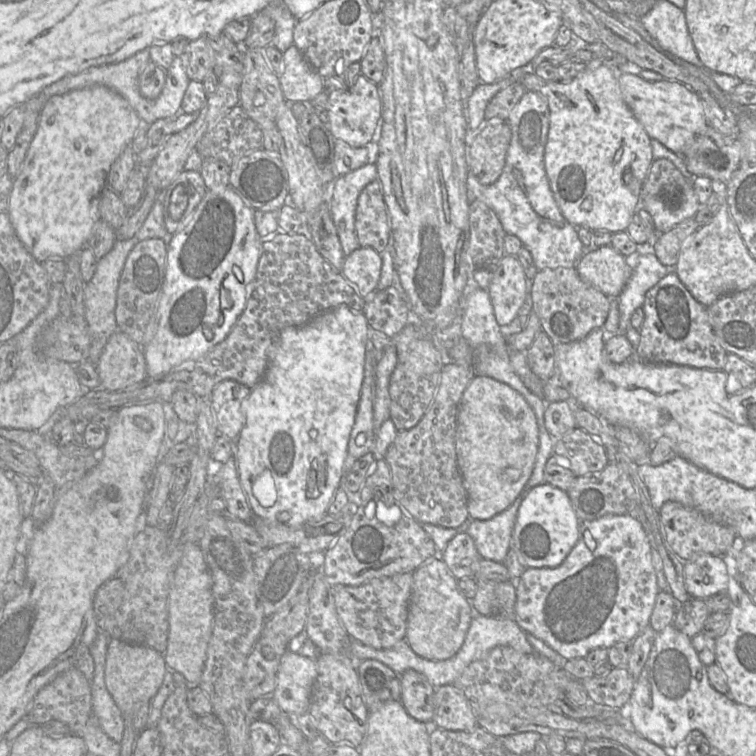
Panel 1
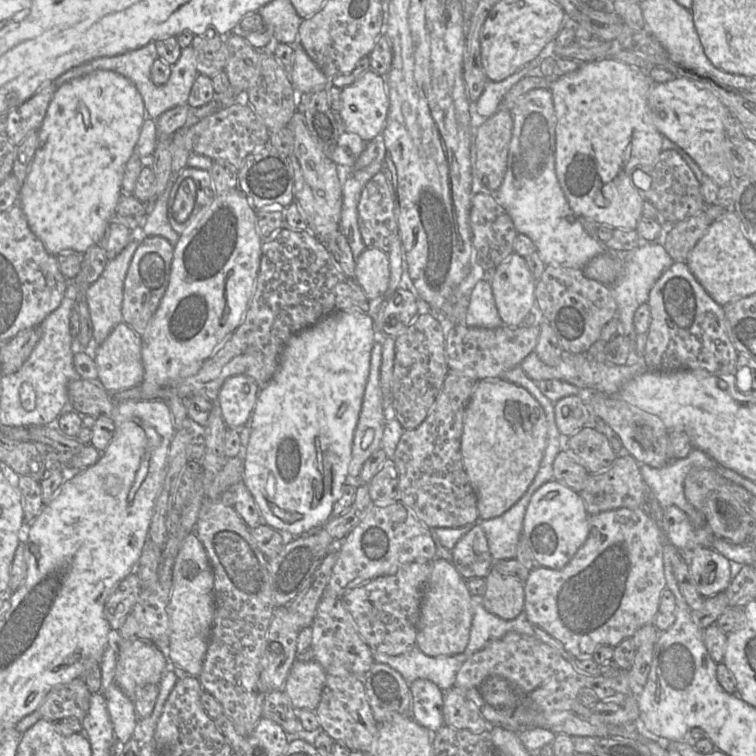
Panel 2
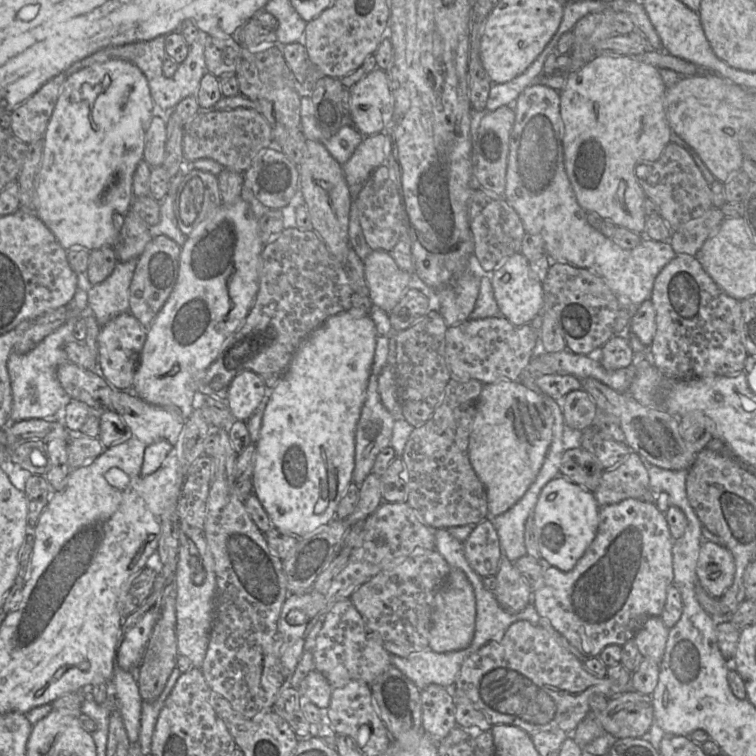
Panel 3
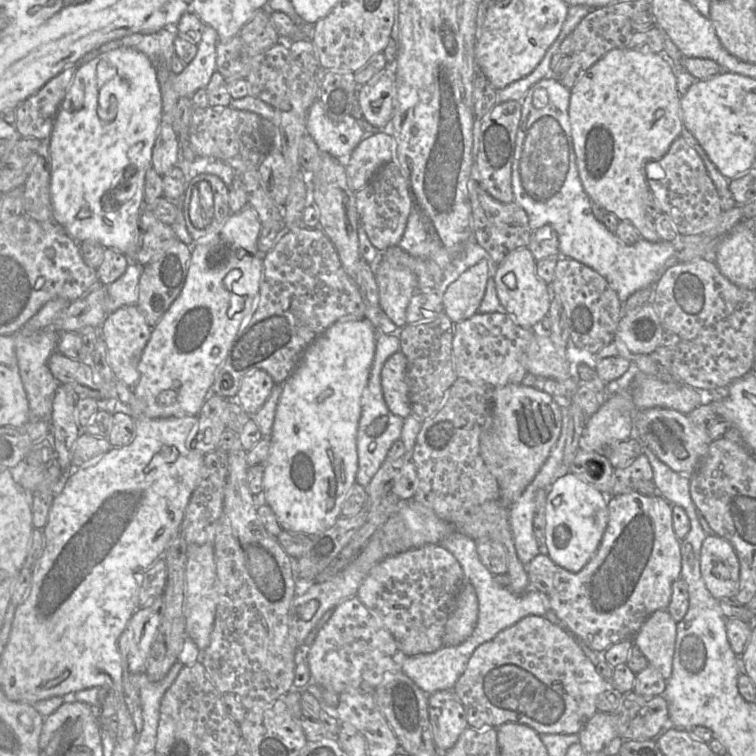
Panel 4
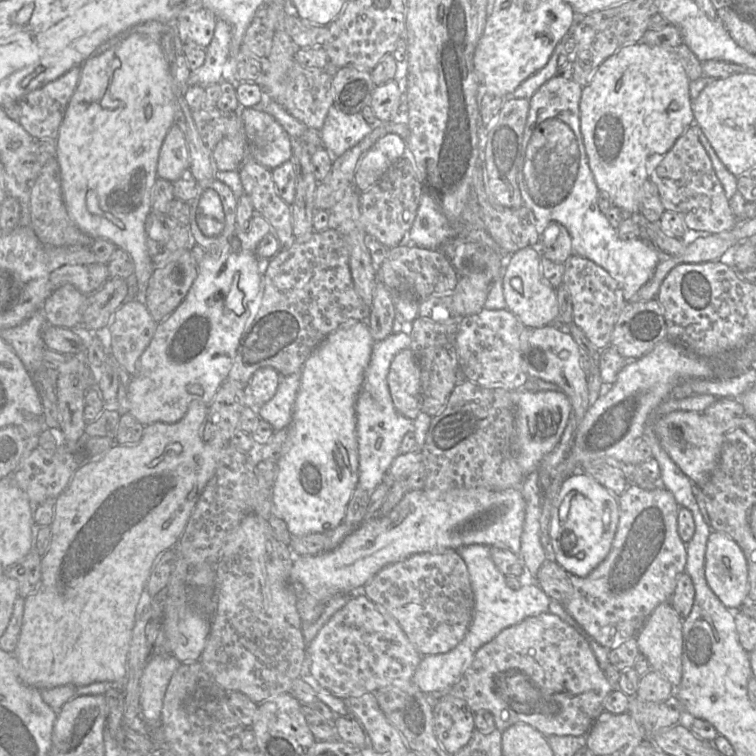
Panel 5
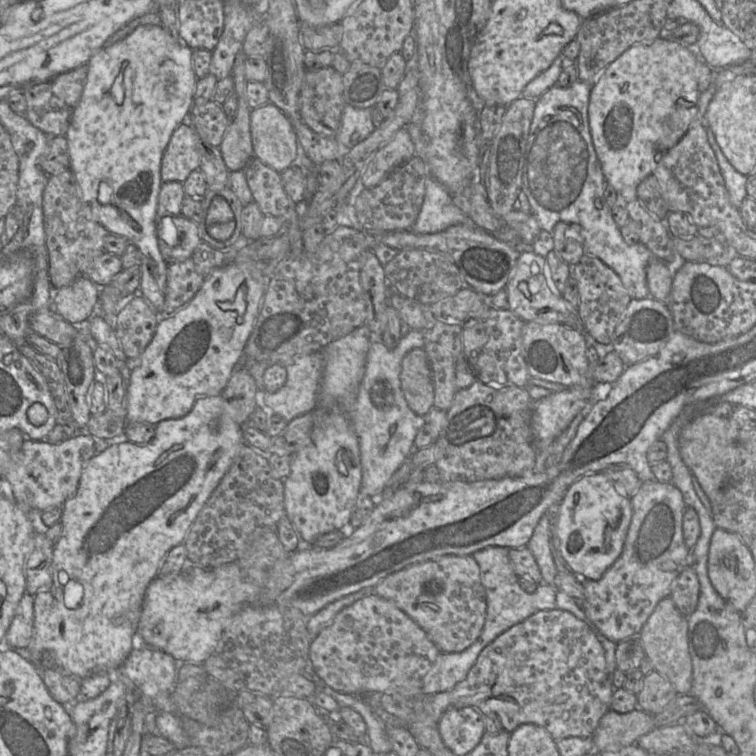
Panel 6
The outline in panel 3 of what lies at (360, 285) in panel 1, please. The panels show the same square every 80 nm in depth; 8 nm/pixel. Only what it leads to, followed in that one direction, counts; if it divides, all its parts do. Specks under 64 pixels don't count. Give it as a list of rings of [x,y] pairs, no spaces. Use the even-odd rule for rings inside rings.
[[[372,250],[363,263],[369,299],[389,314],[410,289],[412,275],[401,270],[390,253],[382,250]]]

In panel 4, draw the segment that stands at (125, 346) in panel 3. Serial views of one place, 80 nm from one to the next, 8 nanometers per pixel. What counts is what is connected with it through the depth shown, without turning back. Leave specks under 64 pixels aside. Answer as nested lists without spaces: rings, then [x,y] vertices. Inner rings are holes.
[[[136,305],[124,306],[108,314],[99,328],[99,335],[106,345],[107,360],[115,380],[122,381],[132,389],[139,380],[139,362],[151,332],[152,328]]]

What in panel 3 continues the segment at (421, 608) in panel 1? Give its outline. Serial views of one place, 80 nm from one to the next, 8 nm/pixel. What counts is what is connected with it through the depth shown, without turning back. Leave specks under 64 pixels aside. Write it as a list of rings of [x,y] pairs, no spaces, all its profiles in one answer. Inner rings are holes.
[[[451,568],[434,596],[429,649],[438,653],[461,650],[471,643],[476,622],[476,598],[470,580],[458,568]]]

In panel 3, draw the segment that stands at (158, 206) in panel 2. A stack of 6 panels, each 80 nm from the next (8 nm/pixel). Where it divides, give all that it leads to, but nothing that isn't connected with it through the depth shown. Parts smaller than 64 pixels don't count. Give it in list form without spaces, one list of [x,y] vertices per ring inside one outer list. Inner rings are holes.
[[[179,170],[170,181],[170,185],[166,195],[159,200],[160,218],[159,222],[153,226],[149,226],[152,237],[165,235],[182,246],[187,236],[181,232],[175,218],[173,204],[176,197],[178,186],[183,179],[183,174]]]

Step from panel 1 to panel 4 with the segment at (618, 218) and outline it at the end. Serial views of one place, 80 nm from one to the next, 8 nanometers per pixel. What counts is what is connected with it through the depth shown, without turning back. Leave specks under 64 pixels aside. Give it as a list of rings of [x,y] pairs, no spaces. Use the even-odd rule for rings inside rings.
[[[616,48],[607,52],[593,64],[570,89],[568,115],[576,166],[583,188],[593,204],[615,214],[620,221],[631,222],[641,238],[650,242],[661,241],[654,218],[645,210],[649,190],[645,164],[660,160],[671,144],[683,132],[681,95],[673,70],[660,53],[644,53],[629,48]]]

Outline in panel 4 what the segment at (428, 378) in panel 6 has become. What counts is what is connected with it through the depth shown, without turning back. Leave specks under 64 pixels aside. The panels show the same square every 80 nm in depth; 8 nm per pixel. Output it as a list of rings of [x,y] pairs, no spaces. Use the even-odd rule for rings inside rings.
[[[395,352],[385,362],[381,371],[383,397],[388,409],[405,419],[412,413],[406,383],[407,359],[401,352]]]

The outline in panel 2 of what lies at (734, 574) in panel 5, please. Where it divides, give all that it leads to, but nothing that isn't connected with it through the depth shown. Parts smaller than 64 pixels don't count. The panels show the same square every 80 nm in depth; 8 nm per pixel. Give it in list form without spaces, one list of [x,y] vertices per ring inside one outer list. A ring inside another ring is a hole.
[[[710,547],[686,556],[689,573],[698,593],[704,598],[724,592],[731,577],[730,561]]]

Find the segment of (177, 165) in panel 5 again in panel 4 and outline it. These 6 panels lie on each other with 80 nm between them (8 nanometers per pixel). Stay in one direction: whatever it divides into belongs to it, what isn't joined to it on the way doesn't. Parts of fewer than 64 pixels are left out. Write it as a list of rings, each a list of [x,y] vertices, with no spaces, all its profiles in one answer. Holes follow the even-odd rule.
[[[160,122],[157,137],[152,150],[152,168],[160,176],[165,175],[180,161],[180,145],[171,123]]]

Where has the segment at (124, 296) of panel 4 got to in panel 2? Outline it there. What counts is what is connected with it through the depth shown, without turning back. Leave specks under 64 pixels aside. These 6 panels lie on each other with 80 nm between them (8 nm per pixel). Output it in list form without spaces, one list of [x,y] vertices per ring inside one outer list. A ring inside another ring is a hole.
[[[136,227],[131,231],[131,240],[127,246],[115,258],[108,261],[100,277],[94,283],[90,284],[85,292],[93,325],[94,348],[102,344],[115,326],[123,321],[122,302],[124,280],[135,250],[145,237],[147,237],[143,234],[141,227]]]

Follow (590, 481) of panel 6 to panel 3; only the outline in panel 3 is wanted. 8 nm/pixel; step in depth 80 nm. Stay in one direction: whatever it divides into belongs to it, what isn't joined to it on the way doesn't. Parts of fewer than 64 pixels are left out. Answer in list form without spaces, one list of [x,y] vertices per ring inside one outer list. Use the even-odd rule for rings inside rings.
[[[562,475],[548,482],[533,510],[534,534],[541,559],[562,571],[571,571],[595,538],[600,507],[593,493]]]

